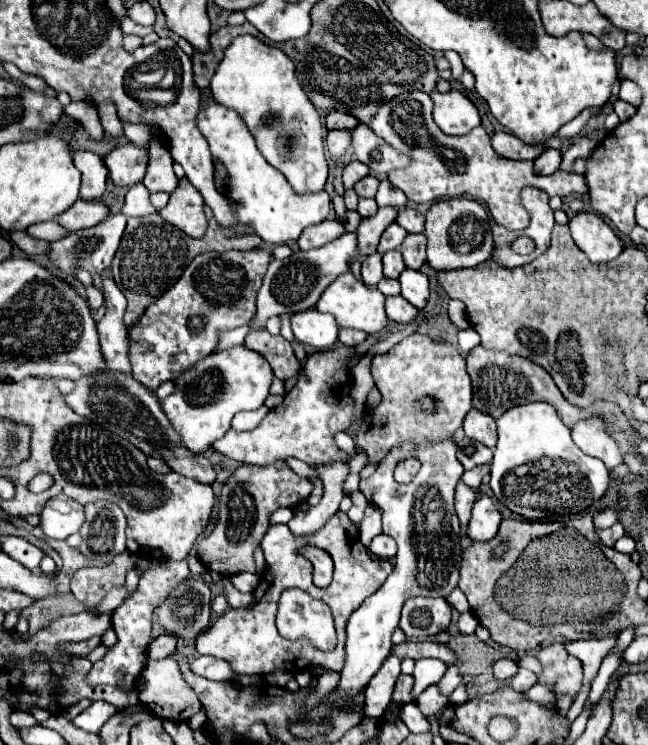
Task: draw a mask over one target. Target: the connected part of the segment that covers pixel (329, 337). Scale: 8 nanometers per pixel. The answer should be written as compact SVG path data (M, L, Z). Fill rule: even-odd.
M316 308L294 314L290 318L294 336L300 344L316 350L328 350L338 342L338 324L330 314L322 314Z

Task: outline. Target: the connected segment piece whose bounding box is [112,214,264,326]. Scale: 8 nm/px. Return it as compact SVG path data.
M150 214L150 216L142 216L142 218L128 218L128 226L124 232L124 238L120 242L120 248L114 256L112 262L112 276L116 278L116 282L120 282L120 290L124 290L124 296L128 298L128 308L124 314L124 324L130 326L134 324L140 314L144 314L144 310L160 296L164 294L184 272L182 268L188 266L194 256L198 256L200 252L206 250L254 250L260 248L264 244L264 240L257 235L246 235L244 238L224 238L224 234L220 234L220 226L218 222L214 222L214 216L208 216L210 224L208 224L208 232L204 238L200 240L176 240L176 232L170 232L170 224L164 222L158 214Z

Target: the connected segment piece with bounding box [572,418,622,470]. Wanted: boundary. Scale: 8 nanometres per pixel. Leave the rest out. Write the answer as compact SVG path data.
M600 418L576 422L572 428L572 440L584 454L602 460L608 470L622 464L620 450L616 442L612 442L612 438L604 434L604 422L600 422Z

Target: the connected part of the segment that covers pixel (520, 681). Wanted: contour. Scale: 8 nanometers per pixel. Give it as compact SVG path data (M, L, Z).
M520 668L516 676L512 676L512 680L506 684L508 688L516 690L516 692L526 692L530 686L536 684L536 674L526 670L526 668Z

